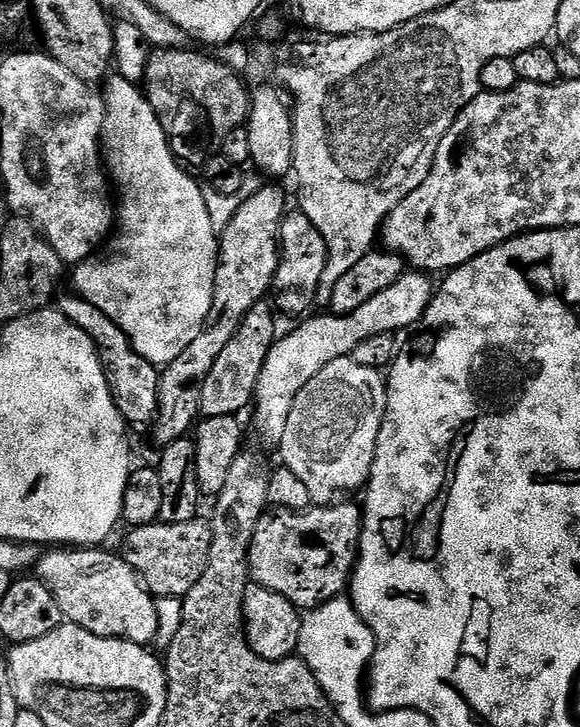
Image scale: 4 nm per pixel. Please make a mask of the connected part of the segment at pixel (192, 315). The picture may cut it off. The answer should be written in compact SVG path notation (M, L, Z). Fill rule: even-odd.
M116 74L103 85L102 95L106 106L102 137L102 159L107 171L110 173L111 183L115 187L116 184L120 187L120 196L118 192L118 227L103 250L97 251L96 255L89 260L83 260L82 263L75 265L73 272L76 273L73 276L71 273L70 280L76 283L75 291L82 299L90 302L90 306L98 306L98 310L102 310L102 314L106 314L106 318L114 321L132 339L134 350L138 350L138 354L142 354L142 358L146 358L151 364L166 366L177 360L186 350L186 346L190 346L190 342L194 342L194 338L198 338L204 333L204 329L213 315L216 302L216 273L218 271L218 229L210 220L210 210L206 206L204 188L201 185L196 185L194 177L187 176L184 173L187 171L176 159L176 155L173 154L168 135L164 133L164 128L160 125L160 119L154 114L148 97L144 95L143 91L137 85L127 81L126 78Z

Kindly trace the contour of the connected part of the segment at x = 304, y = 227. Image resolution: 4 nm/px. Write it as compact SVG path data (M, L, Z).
M299 210L293 212L293 216L292 213L285 215L284 224L280 228L280 254L282 259L276 271L274 285L276 300L274 299L274 304L281 313L284 311L288 316L304 318L313 311L311 308L314 308L316 304L316 291L322 282L322 274L326 270L328 251L322 234L314 228L314 222Z

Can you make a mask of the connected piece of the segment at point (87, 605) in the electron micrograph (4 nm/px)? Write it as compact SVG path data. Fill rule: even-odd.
M84 546L79 550L50 550L40 557L38 565L39 579L44 581L45 586L54 594L54 598L58 602L58 606L64 611L64 620L70 624L77 624L82 630L90 630L90 634L98 634L102 638L114 638L115 640L129 640L135 644L151 645L151 640L160 632L160 612L156 609L158 604L157 597L153 596L144 586L143 580L132 571L132 567L126 563L123 558L118 558L112 552L100 552L104 550L93 550L91 547Z

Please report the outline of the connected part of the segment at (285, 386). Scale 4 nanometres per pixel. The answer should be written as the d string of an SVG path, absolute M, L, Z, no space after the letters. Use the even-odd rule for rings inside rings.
M419 270L405 271L404 276L394 282L394 286L386 286L382 294L374 294L370 302L365 302L345 316L327 314L305 319L289 336L281 335L276 345L266 358L266 366L262 366L262 374L256 387L256 428L266 443L278 446L282 436L286 434L286 422L290 422L290 410L294 410L294 398L330 362L343 356L351 356L354 349L362 346L366 338L378 338L378 334L401 334L407 328L419 325L423 321L426 310L434 295L434 280L427 272Z

